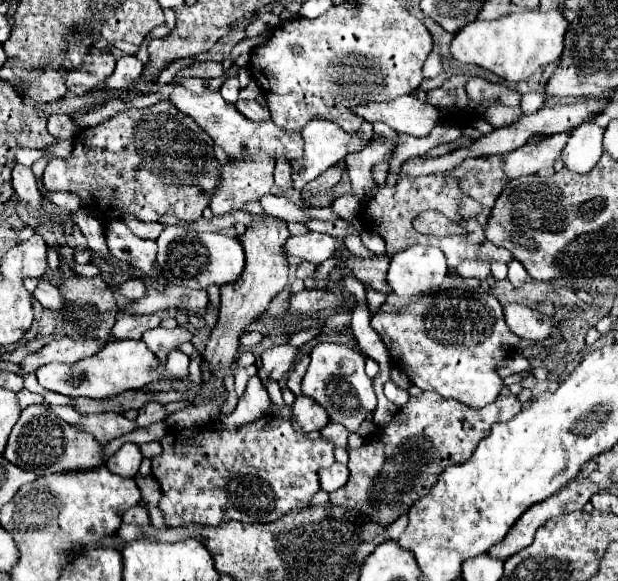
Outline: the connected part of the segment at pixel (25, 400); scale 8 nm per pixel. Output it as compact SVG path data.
M21 389L21 391L17 393L17 397L19 397L21 409L25 409L25 407L29 407L29 405L33 405L33 403L43 403L43 395L31 393L31 391L27 391L27 389Z

